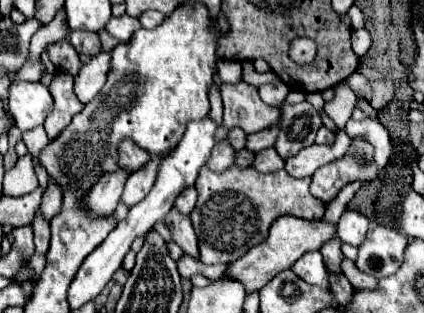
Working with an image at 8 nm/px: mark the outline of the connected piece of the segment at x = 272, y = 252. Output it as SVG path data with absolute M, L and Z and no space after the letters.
M285 215L283 219L277 219L273 223L269 237L261 245L257 245L251 251L247 251L233 265L227 265L227 271L223 273L223 277L225 279L237 279L239 283L243 283L245 293L251 295L251 293L259 291L261 287L265 287L265 283L269 283L279 271L289 269L303 253L321 249L321 245L325 241L329 241L335 235L335 231L337 231L337 227L329 225L325 221L305 221L305 219L297 219L297 217Z

